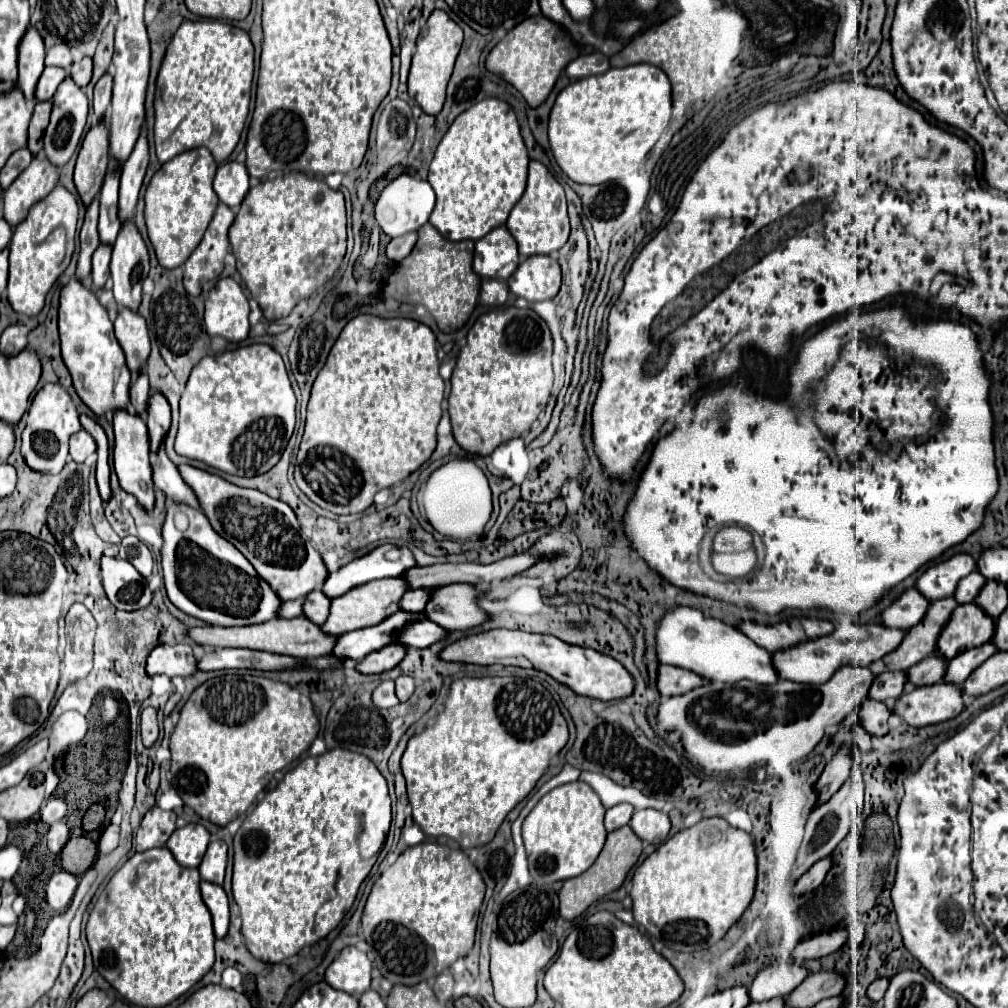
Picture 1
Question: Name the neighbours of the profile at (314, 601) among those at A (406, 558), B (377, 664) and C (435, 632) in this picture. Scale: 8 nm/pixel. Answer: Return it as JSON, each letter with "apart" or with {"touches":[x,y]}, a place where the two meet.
{"A":{"touches":[326,594]},"B":"apart","C":"apart"}

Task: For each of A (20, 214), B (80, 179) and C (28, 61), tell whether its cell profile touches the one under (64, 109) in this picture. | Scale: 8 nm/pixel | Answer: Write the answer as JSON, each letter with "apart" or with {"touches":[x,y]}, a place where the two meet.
{"A":{"touches":[50,163]},"B":{"touches":[81,141]},"C":"apart"}

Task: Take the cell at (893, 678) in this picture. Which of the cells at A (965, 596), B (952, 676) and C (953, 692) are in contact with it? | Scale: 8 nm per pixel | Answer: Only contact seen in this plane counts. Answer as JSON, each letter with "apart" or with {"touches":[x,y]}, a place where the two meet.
{"A":"apart","B":"apart","C":{"touches":[897,698]}}

